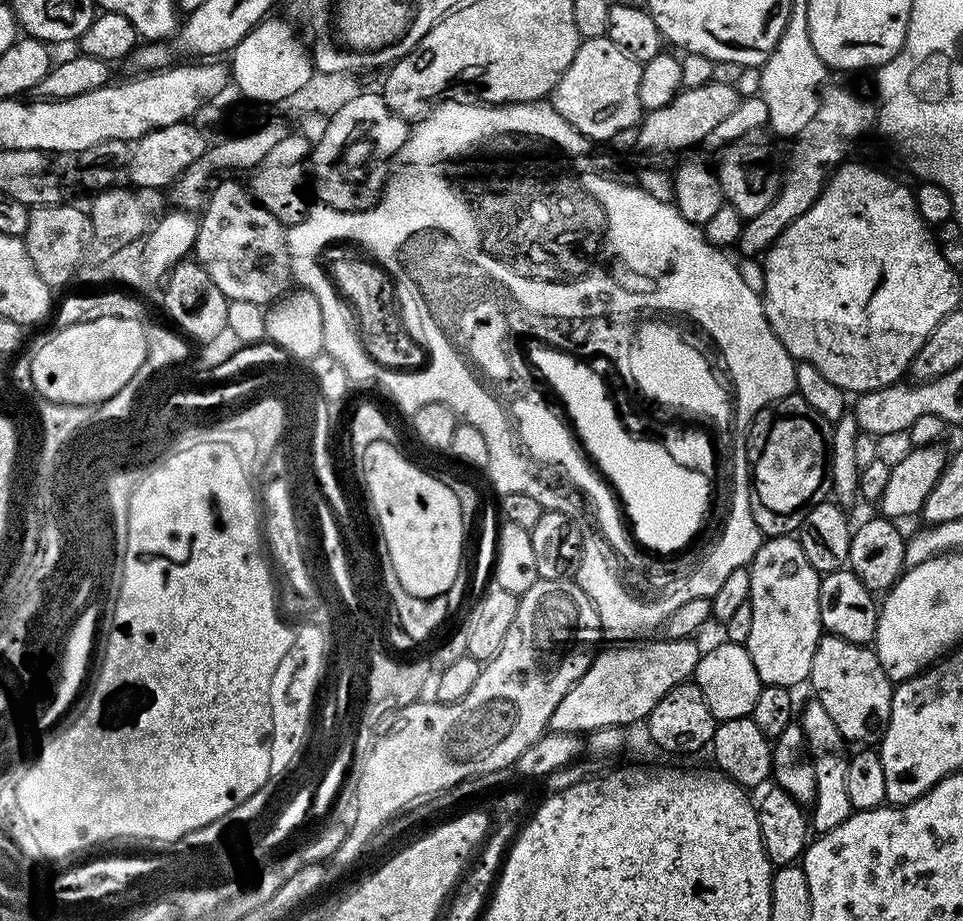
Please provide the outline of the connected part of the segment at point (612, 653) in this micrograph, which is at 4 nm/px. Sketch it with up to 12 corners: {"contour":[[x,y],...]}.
{"contour":[[695,639],[597,651],[553,732],[647,721],[695,673]]}

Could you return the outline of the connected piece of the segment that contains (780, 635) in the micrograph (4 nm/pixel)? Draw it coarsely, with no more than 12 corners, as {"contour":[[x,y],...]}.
{"contour":[[795,535],[748,573],[746,647],[761,685],[805,683],[821,573]]}

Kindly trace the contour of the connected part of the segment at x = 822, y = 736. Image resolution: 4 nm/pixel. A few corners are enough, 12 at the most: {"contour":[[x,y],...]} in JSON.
{"contour":[[816,699],[799,713],[816,771],[810,828],[853,814],[844,802],[850,744]]}

